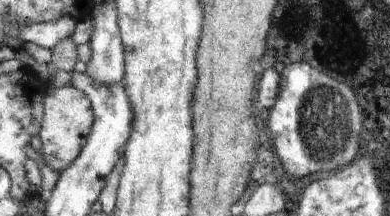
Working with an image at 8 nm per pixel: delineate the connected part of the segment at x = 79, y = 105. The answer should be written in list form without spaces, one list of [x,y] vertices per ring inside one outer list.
[[[73,85],[65,87],[48,86],[43,97],[43,125],[38,133],[41,139],[42,151],[39,152],[47,160],[47,165],[55,171],[63,171],[69,167],[87,143],[94,122],[91,102],[83,91]]]

